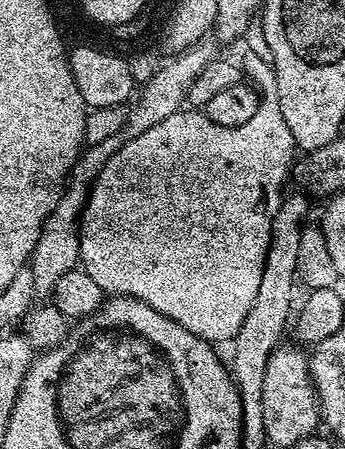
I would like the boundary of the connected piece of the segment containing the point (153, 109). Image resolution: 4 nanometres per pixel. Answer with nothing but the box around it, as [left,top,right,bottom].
[29,42,213,297]

